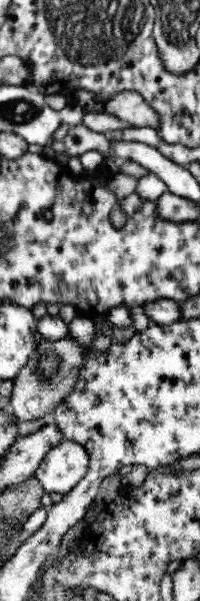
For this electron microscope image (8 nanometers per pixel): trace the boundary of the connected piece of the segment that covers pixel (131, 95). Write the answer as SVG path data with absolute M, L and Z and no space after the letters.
M127 90L115 94L104 106L105 112L117 115L130 122L133 127L149 126L156 131L161 129L161 115L151 108L141 94Z

